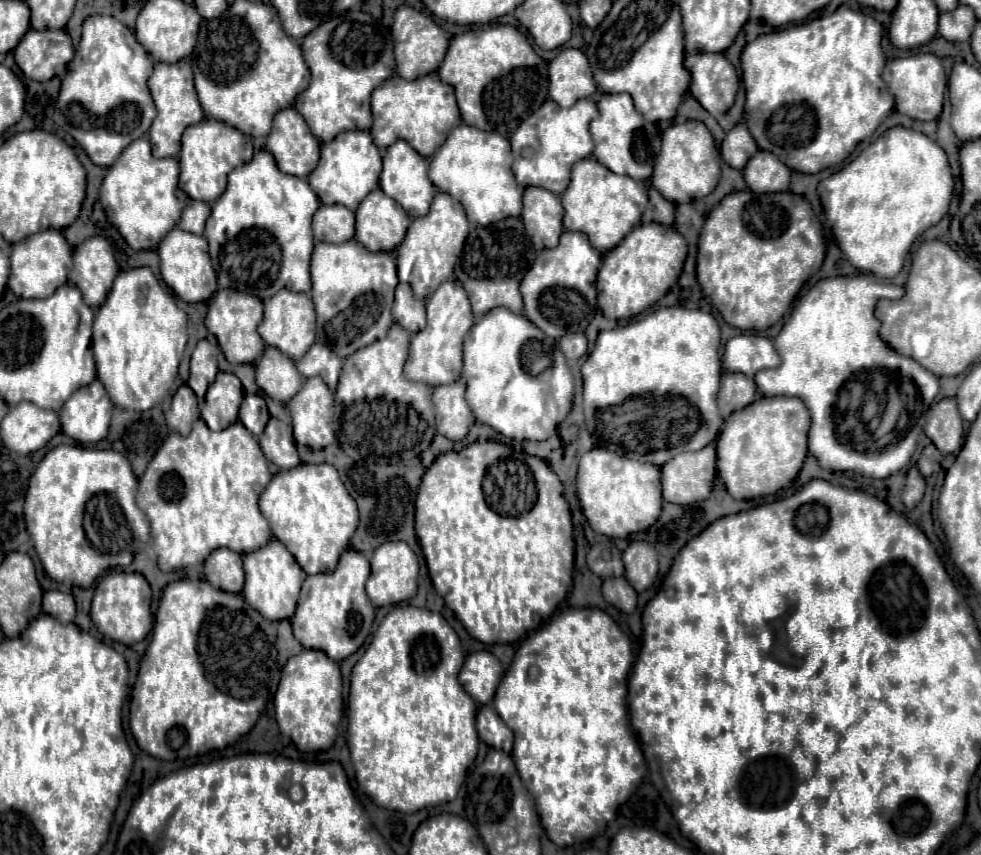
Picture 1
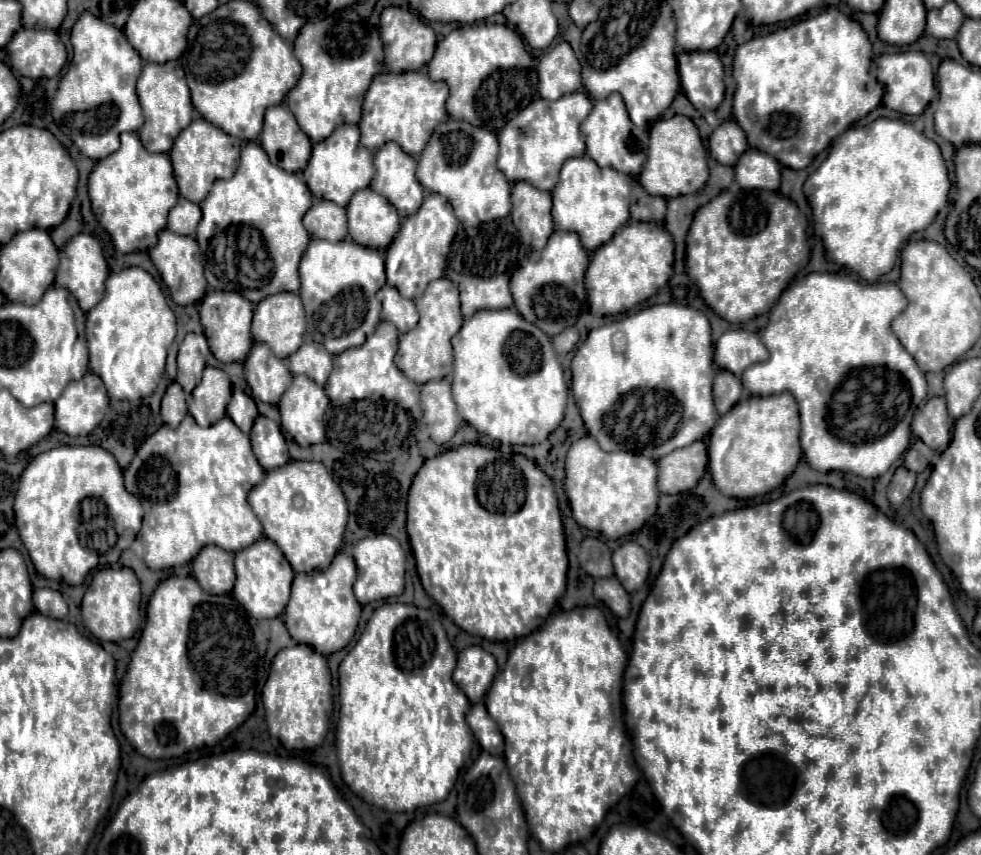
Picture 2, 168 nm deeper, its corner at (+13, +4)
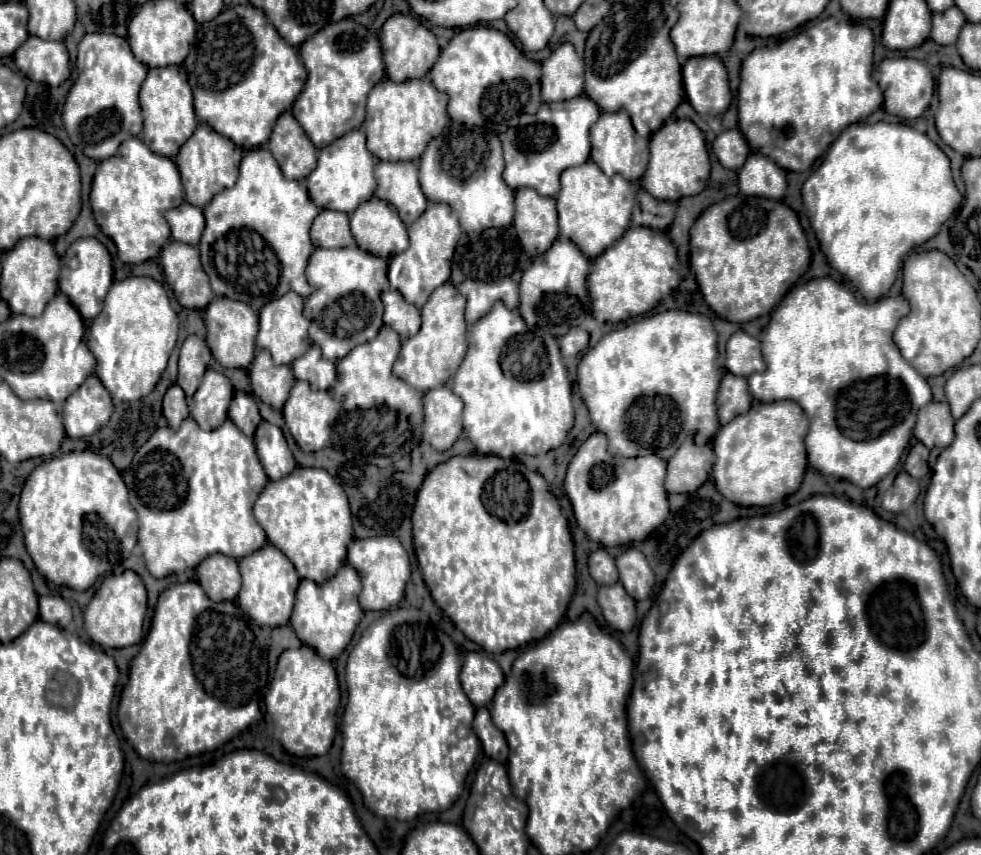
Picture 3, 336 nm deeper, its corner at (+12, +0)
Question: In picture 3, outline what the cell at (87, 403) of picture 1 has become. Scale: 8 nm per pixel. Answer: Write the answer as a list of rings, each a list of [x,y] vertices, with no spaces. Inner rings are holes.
[[[90,374],[64,404],[66,434],[72,438],[92,436],[108,424],[112,408],[110,392],[96,374]]]

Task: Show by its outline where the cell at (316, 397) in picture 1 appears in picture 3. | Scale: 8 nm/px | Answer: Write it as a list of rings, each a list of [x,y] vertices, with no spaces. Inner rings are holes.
[[[296,382],[294,388],[290,390],[290,398],[284,404],[284,420],[286,420],[286,426],[292,434],[292,438],[296,440],[296,444],[304,452],[316,452],[328,444],[332,424],[338,416],[338,410],[340,410],[338,402],[330,396],[330,392],[312,390],[308,382]]]

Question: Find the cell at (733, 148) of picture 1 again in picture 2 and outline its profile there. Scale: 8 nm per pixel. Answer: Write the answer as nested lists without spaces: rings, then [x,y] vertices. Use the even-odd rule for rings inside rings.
[[[735,120],[723,122],[711,136],[709,136],[709,152],[715,160],[725,166],[735,166],[739,156],[747,150],[745,132],[741,132]]]

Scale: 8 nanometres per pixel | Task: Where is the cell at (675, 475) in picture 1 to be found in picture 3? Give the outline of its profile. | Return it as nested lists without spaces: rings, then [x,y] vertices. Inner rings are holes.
[[[694,442],[682,444],[682,448],[678,448],[678,452],[668,460],[666,492],[696,492],[708,480],[712,464],[712,446],[696,446]]]

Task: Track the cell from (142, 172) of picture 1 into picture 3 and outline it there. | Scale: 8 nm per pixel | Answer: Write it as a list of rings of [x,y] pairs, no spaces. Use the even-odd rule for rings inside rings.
[[[140,138],[124,140],[120,154],[100,162],[90,192],[94,218],[102,232],[110,236],[118,248],[118,256],[128,264],[142,264],[156,258],[164,244],[170,242],[170,226],[164,214],[184,202],[184,188],[176,164],[154,154]]]

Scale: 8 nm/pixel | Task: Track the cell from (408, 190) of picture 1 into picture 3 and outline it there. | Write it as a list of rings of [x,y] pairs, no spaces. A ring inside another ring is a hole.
[[[378,162],[374,176],[378,180],[378,188],[376,188],[376,196],[380,200],[390,202],[398,214],[402,216],[402,222],[408,226],[412,224],[428,206],[426,196],[420,190],[420,182],[418,182],[418,162]]]

